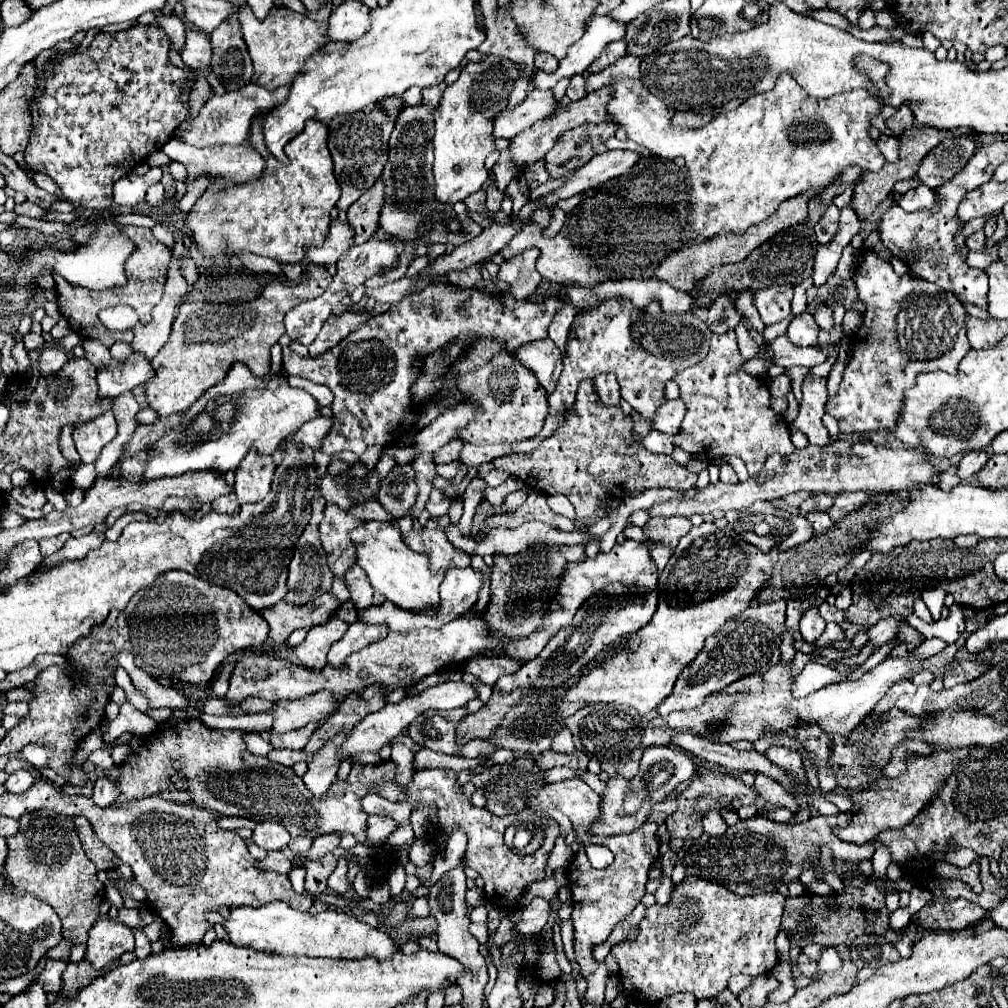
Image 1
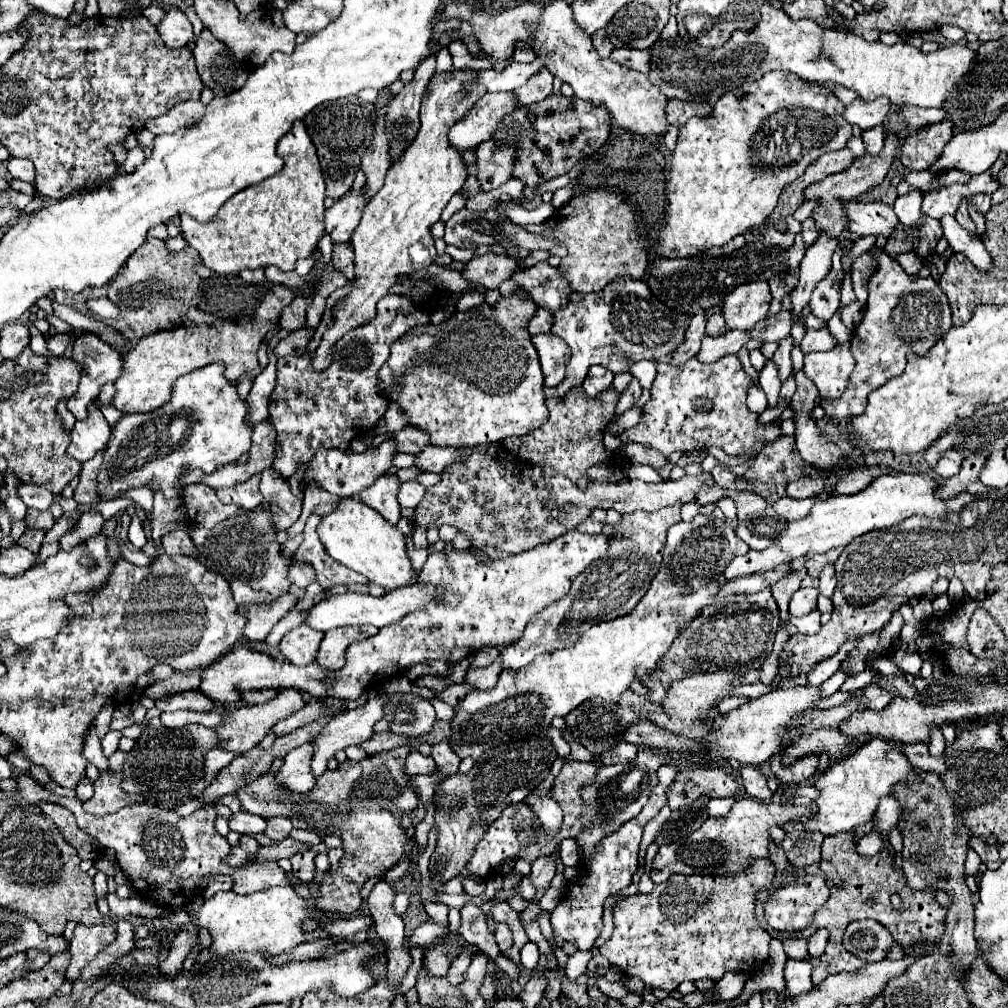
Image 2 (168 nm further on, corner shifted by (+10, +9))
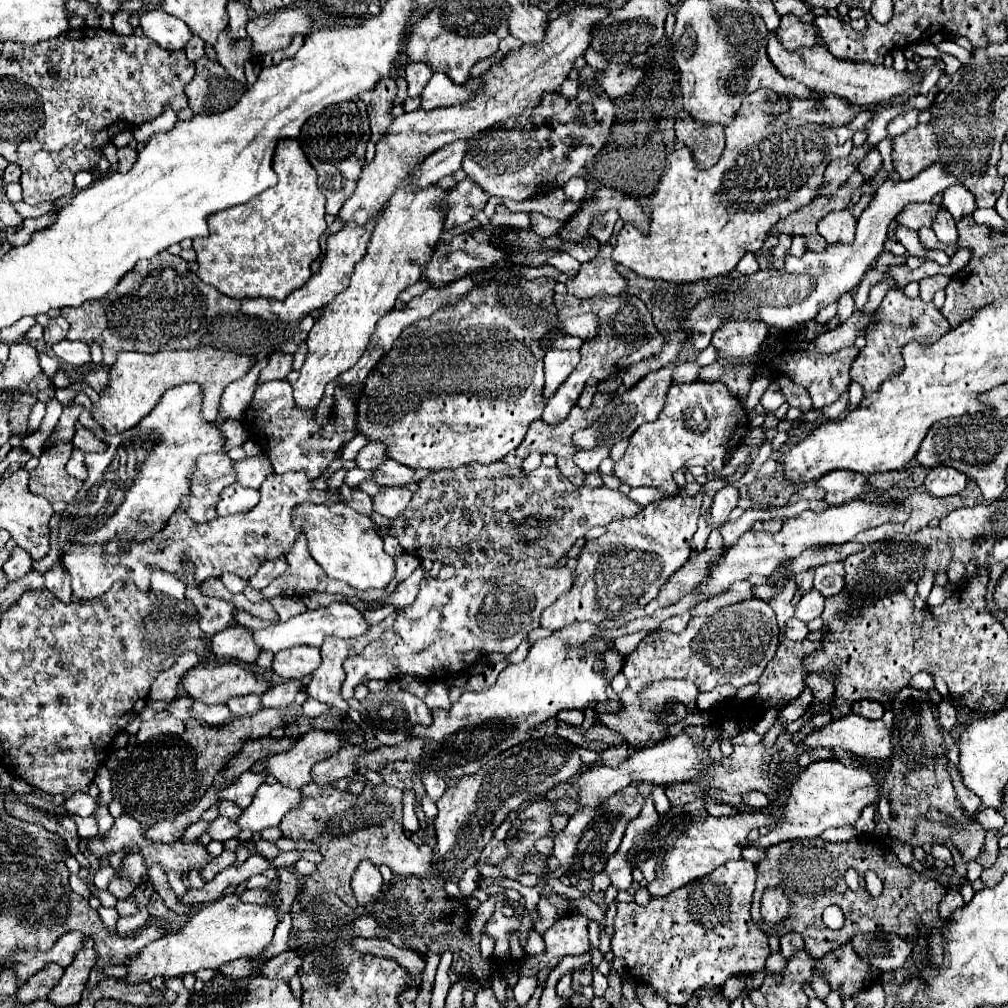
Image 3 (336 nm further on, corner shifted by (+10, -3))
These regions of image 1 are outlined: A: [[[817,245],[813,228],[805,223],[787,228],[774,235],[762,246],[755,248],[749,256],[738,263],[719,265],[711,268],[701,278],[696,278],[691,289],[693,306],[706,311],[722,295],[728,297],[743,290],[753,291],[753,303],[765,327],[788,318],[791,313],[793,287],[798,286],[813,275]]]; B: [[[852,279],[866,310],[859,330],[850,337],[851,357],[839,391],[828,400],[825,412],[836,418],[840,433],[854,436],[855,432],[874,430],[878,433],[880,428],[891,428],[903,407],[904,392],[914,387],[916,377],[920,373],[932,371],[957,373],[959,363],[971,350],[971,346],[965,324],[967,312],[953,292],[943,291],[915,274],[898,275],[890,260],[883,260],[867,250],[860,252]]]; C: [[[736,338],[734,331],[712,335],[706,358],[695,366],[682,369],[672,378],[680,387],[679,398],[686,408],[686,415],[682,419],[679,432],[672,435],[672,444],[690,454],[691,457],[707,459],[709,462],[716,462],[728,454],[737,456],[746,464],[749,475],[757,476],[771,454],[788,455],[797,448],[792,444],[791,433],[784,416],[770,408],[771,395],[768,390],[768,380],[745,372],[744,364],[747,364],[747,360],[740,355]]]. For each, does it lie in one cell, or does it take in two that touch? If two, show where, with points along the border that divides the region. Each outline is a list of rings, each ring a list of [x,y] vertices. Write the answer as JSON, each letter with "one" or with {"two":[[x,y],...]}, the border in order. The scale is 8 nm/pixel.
{"A":{"two":[[792,287],[786,284],[774,284],[753,292]]},"B":"one","C":"one"}

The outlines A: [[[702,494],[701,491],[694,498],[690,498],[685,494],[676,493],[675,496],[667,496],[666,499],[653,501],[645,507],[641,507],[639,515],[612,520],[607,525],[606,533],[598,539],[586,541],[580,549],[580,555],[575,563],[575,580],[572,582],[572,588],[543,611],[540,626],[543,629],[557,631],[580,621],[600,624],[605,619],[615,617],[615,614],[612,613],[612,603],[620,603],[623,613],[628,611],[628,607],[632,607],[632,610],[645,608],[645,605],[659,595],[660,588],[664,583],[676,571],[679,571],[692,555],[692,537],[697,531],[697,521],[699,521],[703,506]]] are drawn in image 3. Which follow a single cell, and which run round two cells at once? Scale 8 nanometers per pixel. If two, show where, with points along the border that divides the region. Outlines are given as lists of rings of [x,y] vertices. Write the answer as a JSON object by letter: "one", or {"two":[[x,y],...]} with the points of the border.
{"A":"one"}

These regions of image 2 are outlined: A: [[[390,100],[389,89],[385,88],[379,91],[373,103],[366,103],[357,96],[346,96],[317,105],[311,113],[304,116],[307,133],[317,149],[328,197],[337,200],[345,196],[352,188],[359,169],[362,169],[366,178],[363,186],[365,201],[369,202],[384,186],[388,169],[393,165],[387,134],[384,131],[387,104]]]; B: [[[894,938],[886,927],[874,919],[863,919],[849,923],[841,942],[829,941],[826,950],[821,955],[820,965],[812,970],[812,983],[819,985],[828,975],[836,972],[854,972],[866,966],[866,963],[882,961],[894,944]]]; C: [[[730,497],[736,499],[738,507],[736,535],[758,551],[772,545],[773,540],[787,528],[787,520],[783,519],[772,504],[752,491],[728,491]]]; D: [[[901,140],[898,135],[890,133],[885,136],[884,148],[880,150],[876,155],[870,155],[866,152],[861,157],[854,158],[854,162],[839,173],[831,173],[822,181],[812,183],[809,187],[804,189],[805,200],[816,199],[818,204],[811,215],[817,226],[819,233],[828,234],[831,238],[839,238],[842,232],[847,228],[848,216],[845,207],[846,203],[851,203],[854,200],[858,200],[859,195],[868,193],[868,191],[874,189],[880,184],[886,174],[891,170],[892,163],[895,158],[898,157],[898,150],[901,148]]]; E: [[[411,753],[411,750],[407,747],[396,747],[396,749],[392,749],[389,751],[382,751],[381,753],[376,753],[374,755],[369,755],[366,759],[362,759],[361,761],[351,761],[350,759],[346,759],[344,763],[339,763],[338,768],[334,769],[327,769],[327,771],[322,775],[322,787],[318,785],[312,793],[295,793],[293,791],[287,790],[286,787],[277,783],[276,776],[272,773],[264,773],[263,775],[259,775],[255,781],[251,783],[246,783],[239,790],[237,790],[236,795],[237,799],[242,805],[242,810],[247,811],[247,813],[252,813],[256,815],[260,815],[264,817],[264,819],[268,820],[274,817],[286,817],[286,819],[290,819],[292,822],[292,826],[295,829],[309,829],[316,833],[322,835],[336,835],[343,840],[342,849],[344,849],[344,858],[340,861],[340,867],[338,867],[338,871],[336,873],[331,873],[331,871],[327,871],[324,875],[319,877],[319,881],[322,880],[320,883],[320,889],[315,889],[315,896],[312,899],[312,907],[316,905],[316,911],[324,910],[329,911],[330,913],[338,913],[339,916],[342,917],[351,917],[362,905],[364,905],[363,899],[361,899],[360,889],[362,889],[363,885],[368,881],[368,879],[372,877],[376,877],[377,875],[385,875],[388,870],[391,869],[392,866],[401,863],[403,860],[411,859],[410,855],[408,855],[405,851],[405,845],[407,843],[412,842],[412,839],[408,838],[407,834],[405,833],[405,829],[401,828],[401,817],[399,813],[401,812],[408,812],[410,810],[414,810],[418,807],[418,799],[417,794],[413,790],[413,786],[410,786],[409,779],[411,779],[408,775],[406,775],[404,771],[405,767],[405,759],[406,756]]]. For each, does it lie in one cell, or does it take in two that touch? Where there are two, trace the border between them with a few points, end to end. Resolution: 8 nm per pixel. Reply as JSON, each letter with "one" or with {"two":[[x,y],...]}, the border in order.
{"A":{"two":[[373,102],[376,108],[375,131],[371,141],[361,155],[361,168]]},"B":{"two":[[841,941],[842,945],[849,952],[867,962]]},"C":"one","D":"one","E":"one"}

